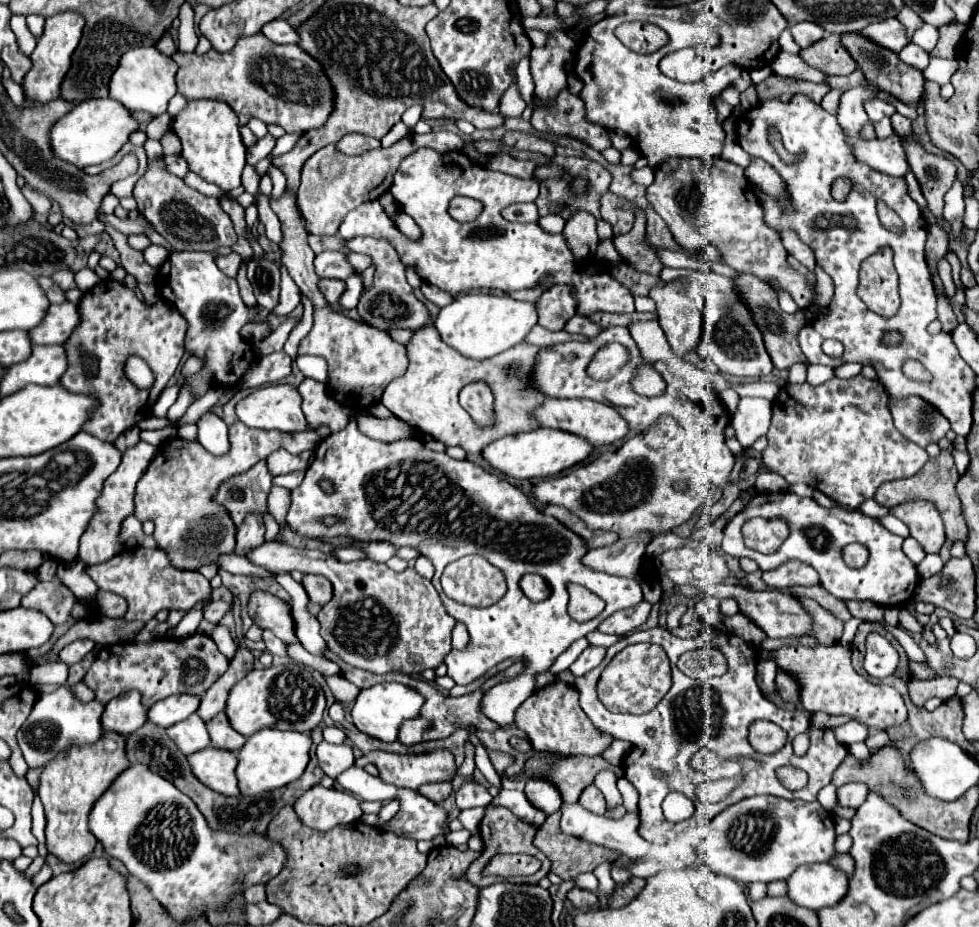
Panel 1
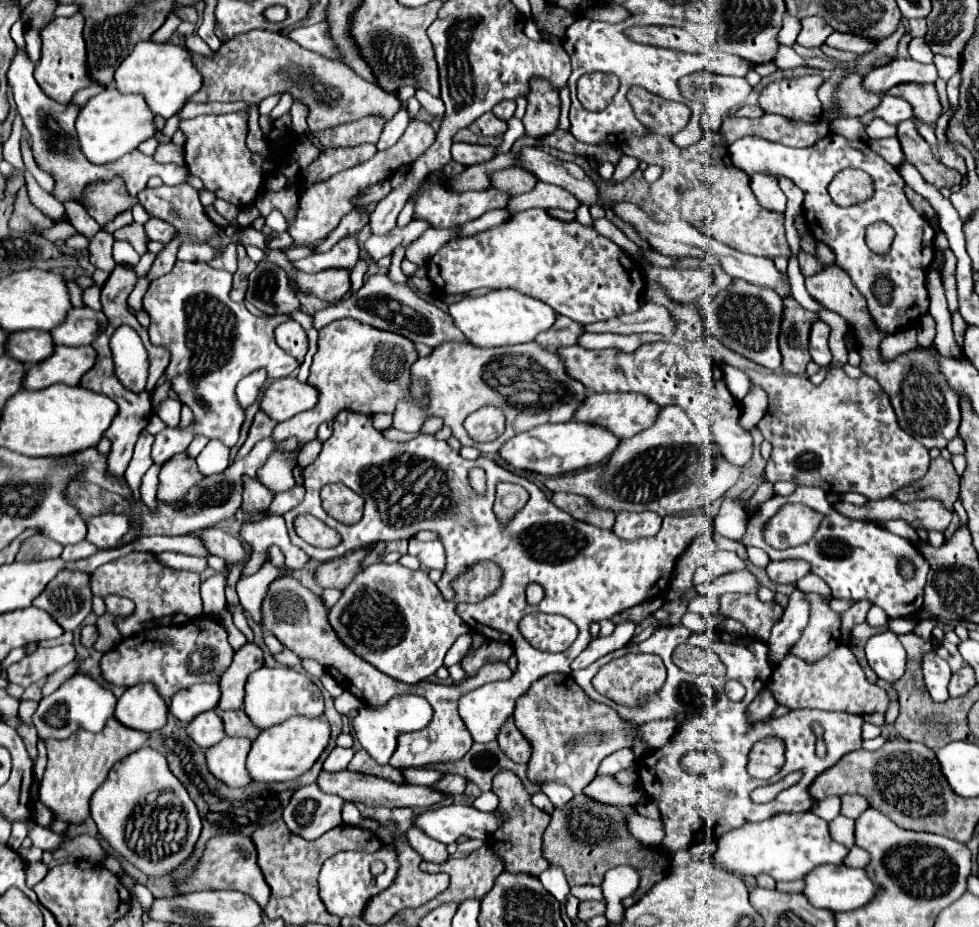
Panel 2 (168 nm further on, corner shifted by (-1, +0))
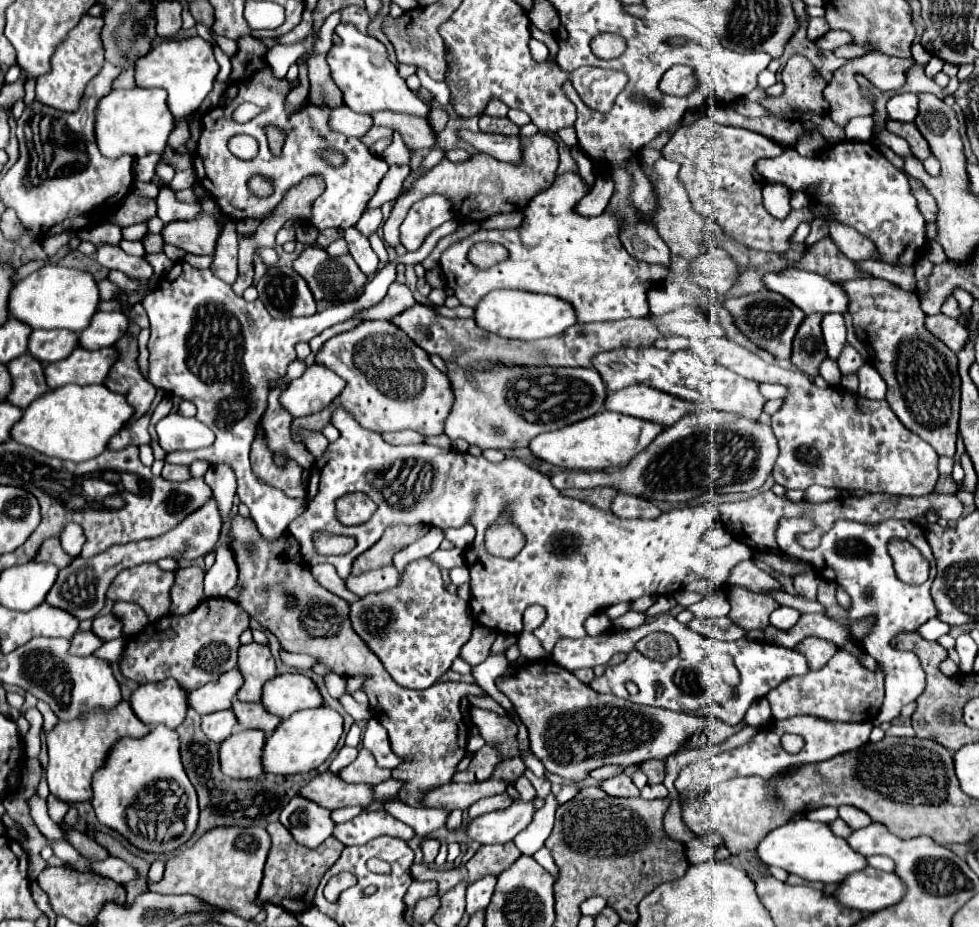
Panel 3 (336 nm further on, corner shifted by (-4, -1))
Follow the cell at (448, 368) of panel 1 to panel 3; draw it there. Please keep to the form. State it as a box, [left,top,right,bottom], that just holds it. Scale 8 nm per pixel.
[444,360,606,450]

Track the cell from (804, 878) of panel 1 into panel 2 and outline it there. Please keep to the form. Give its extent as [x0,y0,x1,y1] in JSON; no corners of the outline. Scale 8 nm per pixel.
[805,865,875,911]

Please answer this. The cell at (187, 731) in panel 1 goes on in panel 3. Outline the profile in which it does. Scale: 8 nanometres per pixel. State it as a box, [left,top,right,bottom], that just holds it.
[202,710,236,744]

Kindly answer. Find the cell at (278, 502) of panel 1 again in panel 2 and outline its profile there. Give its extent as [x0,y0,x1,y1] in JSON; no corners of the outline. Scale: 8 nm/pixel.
[257,319,427,493]

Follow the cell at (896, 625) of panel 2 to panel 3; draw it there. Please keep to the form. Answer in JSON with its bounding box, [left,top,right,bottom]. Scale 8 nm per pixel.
[918,618,950,640]

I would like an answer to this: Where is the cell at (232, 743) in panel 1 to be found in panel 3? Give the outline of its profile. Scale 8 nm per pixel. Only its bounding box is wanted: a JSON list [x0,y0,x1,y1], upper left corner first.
[232,698,280,734]

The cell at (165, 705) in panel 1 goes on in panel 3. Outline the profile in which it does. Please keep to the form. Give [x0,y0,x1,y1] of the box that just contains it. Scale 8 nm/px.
[188,670,242,716]

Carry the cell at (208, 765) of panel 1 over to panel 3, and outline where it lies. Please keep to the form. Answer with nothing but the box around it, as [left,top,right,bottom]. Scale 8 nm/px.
[220,730,266,780]

